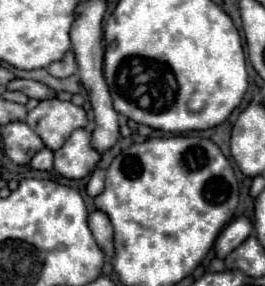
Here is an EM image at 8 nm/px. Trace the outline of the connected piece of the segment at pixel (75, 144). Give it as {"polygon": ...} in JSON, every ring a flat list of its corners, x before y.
{"polygon":[[78,128,70,134,64,146,54,152,54,170,58,174,70,180,78,180,96,168,102,154,90,144,90,136,90,130]]}

